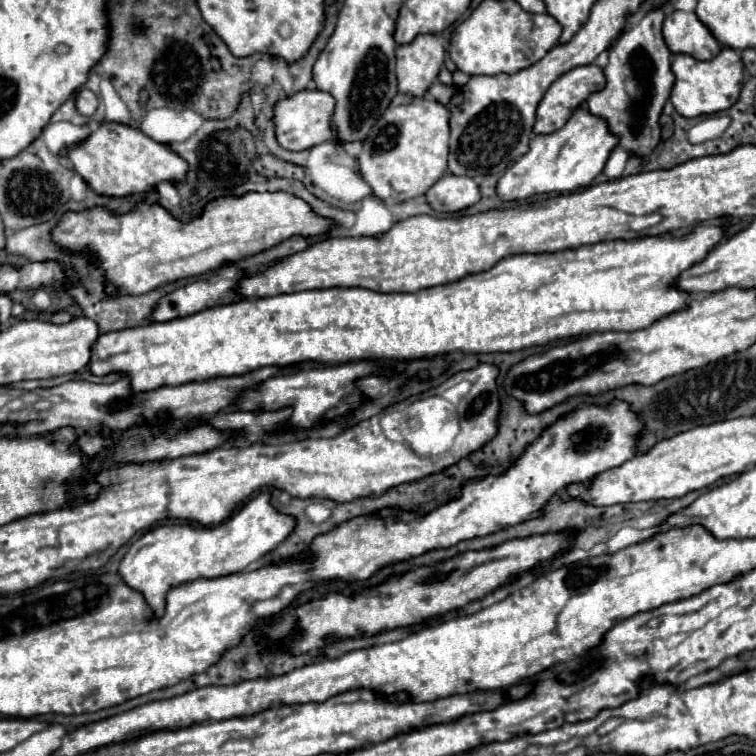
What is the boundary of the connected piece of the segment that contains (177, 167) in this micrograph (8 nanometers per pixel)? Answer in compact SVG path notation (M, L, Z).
M109 122L99 124L99 128L79 148L69 150L69 160L73 162L73 168L87 180L91 190L113 198L145 194L155 190L161 182L185 182L189 172L189 164L169 146L155 142L139 128Z

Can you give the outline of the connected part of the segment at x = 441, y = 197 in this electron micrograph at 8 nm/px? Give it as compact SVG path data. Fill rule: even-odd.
M445 174L425 192L425 198L437 212L459 212L479 202L481 194L473 178Z

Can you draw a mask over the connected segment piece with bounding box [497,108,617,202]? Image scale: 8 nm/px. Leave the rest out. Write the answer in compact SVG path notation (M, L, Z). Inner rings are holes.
M577 108L561 130L533 136L527 154L523 154L497 182L497 196L503 202L525 200L545 192L573 192L587 188L601 174L617 138L607 130L607 122L589 114L587 108Z

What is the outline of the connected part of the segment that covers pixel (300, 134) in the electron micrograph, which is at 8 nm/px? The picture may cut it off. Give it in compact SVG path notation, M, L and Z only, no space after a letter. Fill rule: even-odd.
M301 90L293 96L279 100L273 108L273 124L275 124L275 138L287 150L307 150L321 142L327 142L335 136L333 128L329 126L331 114L335 108L335 100L331 94L321 90Z

